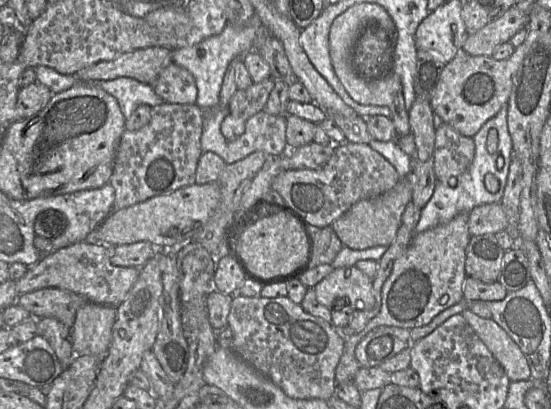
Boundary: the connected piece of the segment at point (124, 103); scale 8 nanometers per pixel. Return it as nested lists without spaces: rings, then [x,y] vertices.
[[[119,77],[113,80],[94,82],[118,101],[120,109],[127,119],[138,106],[147,104],[151,107],[165,103],[156,94],[153,87],[134,78]]]

